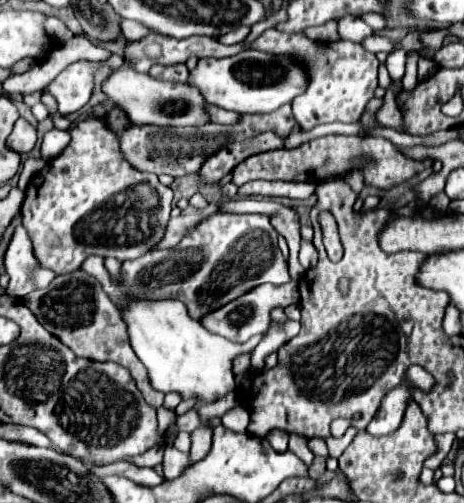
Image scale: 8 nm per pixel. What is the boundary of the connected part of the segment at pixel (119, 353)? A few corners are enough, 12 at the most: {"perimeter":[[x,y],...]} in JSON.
{"perimeter":[[85,270],[23,304],[77,356],[125,366],[155,410],[121,312]]}

